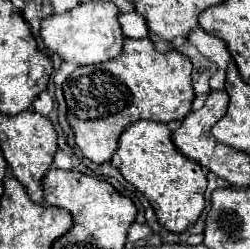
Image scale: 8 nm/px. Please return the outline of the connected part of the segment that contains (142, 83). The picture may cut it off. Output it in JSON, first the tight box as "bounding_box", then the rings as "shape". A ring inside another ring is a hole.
{"bounding_box":[64,38,194,164],"shape":[[[128,38],[126,44],[124,44],[124,52],[120,58],[114,58],[114,60],[108,60],[108,62],[102,62],[102,64],[96,64],[96,66],[80,66],[66,82],[64,82],[64,98],[66,98],[66,104],[68,104],[68,122],[76,134],[76,144],[80,146],[80,150],[84,152],[86,158],[90,158],[94,164],[104,164],[112,158],[112,154],[116,152],[118,148],[118,138],[120,134],[126,130],[126,126],[130,126],[132,122],[138,122],[138,120],[158,120],[158,122],[172,122],[172,120],[182,120],[188,112],[190,112],[190,106],[192,106],[192,100],[194,100],[194,90],[192,90],[192,62],[188,60],[188,56],[172,50],[172,52],[158,52],[154,48],[154,42],[150,38],[140,38],[140,40],[134,40],[134,38]]]}

